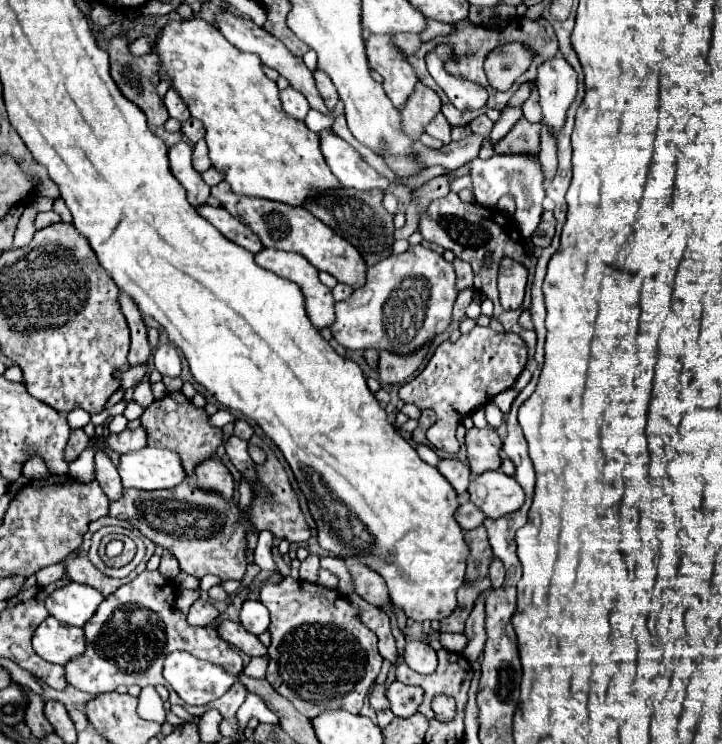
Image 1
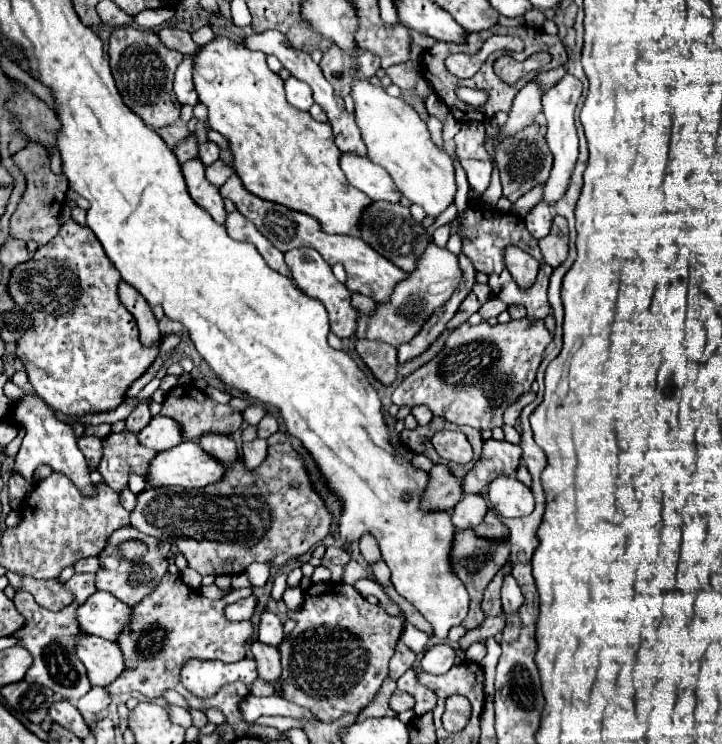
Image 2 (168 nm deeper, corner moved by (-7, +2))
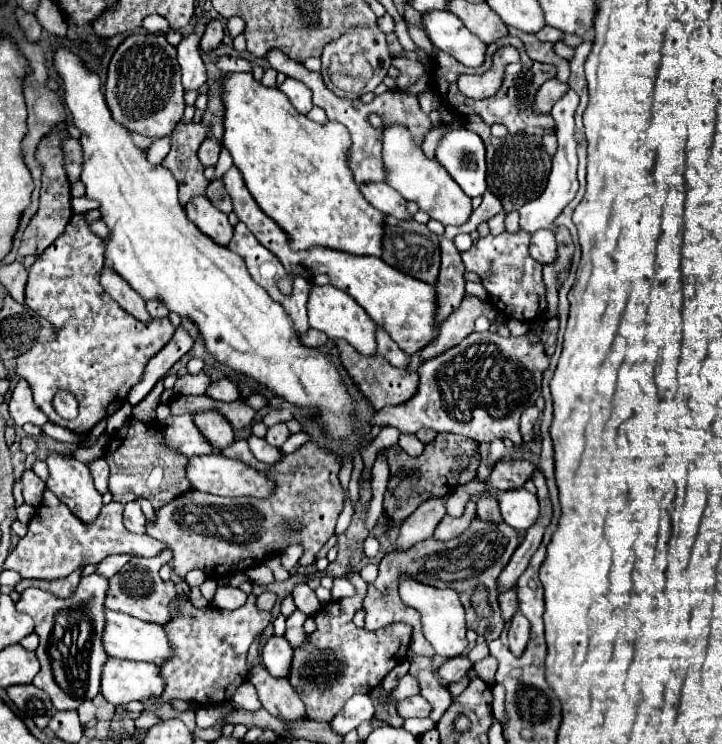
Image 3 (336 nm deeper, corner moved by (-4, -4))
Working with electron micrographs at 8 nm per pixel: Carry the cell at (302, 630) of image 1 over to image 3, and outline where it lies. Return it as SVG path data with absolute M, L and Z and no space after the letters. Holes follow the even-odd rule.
M349 597L335 603L337 613L331 605L333 603L327 603L319 613L315 613L313 619L317 623L317 631L313 631L301 647L293 649L289 669L289 683L305 703L307 717L325 723L343 709L349 697L355 693L369 693L399 661L405 661L411 641L411 627L405 623L393 623L377 631L359 629L351 621Z

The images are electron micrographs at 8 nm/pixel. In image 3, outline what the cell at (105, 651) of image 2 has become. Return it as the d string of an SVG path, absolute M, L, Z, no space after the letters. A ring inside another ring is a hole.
M107 657L101 675L101 695L109 703L145 701L149 695L159 695L161 691L163 679L153 663Z

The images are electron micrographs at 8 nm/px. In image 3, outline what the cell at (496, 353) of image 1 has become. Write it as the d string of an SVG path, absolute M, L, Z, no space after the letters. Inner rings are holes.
M491 331L471 333L459 345L427 359L417 371L419 373L417 393L409 401L397 407L383 407L381 411L377 411L375 423L393 425L401 433L417 433L421 427L429 427L433 431L459 433L477 443L483 441L491 443L493 439L505 439L505 437L511 439L513 443L521 443L521 435L517 433L519 415L525 411L525 407L533 405L535 399L541 395L541 373L547 367L549 367L549 357L545 355L541 339L533 343L529 333L521 337L503 337Z

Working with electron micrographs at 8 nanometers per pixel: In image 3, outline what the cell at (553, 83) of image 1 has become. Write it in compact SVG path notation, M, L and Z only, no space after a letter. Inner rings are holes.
M569 89L569 91L553 105L553 109L551 109L551 117L555 119L555 135L557 135L559 147L557 147L557 151L555 151L555 155L553 155L553 169L551 169L551 173L549 173L549 181L547 181L545 191L543 191L537 199L525 203L525 205L519 209L519 215L521 215L519 225L521 225L523 231L533 233L533 231L537 231L537 229L551 227L551 223L553 223L553 221L557 219L557 215L565 209L565 205L567 205L569 201L573 201L573 197L575 197L575 193L577 193L577 189L579 189L579 183L577 183L577 151L575 151L577 143L575 143L575 135L573 135L573 113L575 113L577 105L579 105L579 95L577 95L573 89Z

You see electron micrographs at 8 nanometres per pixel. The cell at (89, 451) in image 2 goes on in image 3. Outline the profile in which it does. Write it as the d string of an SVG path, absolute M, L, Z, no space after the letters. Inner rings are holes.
M97 457L89 463L89 471L95 479L95 487L99 493L107 491L107 477L109 477L109 465L105 461L105 457Z

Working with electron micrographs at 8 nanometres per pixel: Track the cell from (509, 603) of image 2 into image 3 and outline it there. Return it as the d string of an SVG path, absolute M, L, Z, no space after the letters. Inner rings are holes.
M521 609L515 611L511 625L509 625L509 649L515 651L515 655L521 655L525 651L529 641L529 621L521 613Z

